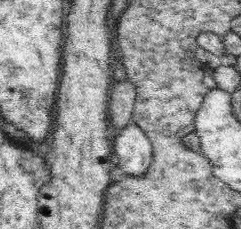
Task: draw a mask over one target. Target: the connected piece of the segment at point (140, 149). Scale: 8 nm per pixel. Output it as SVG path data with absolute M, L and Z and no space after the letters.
M133 121L118 128L112 139L114 165L122 167L126 174L138 175L145 172L152 159L152 141L145 131Z

